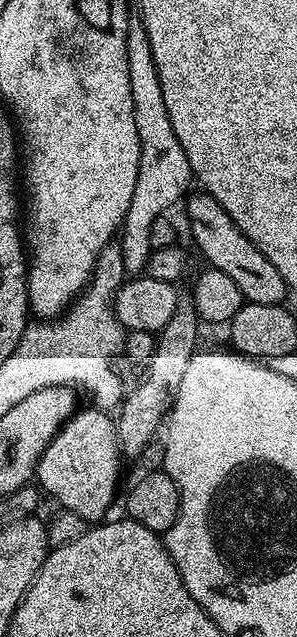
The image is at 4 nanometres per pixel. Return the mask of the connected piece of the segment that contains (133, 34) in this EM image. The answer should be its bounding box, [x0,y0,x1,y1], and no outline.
[119,18,195,274]

